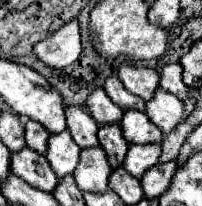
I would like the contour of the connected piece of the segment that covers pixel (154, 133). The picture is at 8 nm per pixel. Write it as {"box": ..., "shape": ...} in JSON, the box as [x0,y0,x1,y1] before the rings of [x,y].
{"box":[121,108,163,144],"shape":[[[133,108],[123,112],[121,130],[125,140],[131,144],[149,144],[163,140],[163,132],[155,124],[151,124],[143,112],[137,112]]]}

